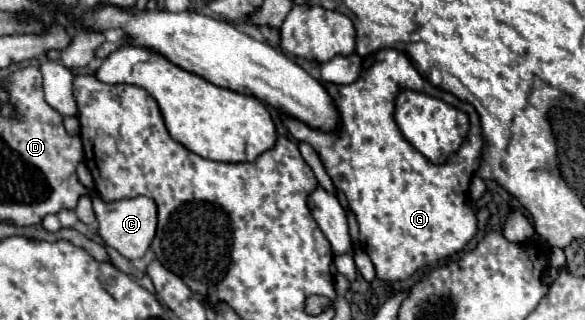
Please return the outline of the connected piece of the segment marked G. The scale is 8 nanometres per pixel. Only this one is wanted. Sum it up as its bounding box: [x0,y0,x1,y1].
[280,48,484,284]

